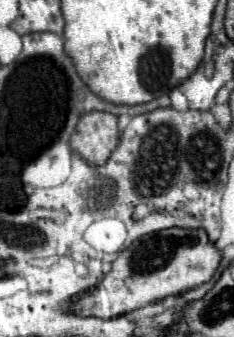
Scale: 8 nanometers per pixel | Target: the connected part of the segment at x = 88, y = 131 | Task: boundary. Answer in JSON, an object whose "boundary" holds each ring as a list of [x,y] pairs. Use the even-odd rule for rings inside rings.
{"boundary":[[[108,112],[82,114],[72,136],[70,148],[88,164],[102,166],[114,152],[120,140],[118,118]]]}

